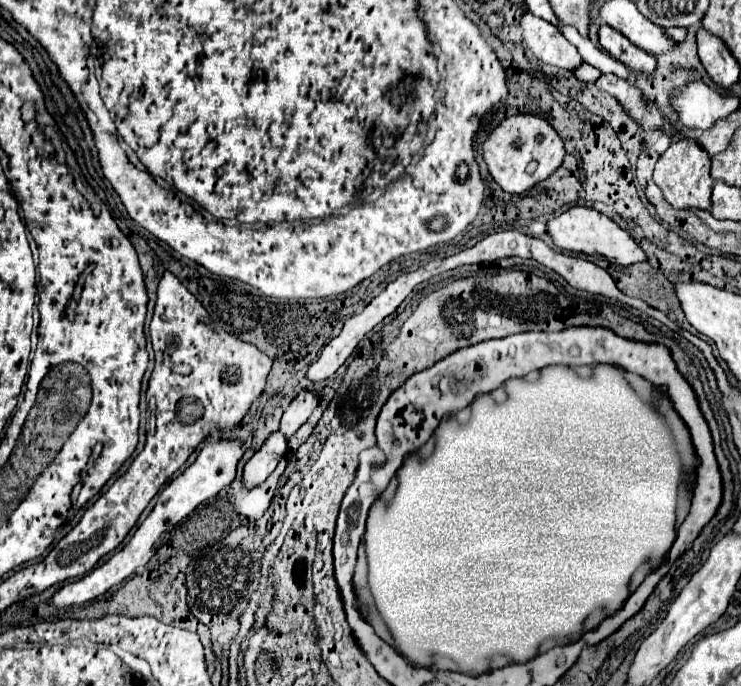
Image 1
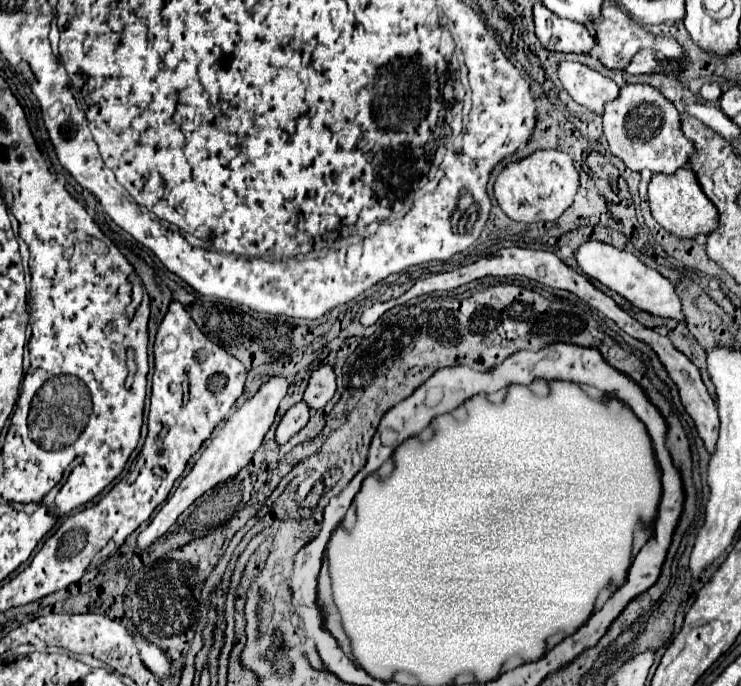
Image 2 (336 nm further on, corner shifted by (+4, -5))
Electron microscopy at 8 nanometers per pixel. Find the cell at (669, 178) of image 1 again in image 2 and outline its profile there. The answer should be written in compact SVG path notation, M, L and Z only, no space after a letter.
M681 168L675 174L655 174L649 182L649 208L653 218L679 238L695 238L697 234L709 236L717 228L717 208L703 196L703 190L699 188L699 182L695 180L695 174L689 168Z

